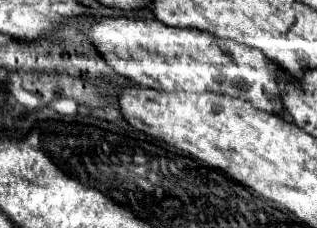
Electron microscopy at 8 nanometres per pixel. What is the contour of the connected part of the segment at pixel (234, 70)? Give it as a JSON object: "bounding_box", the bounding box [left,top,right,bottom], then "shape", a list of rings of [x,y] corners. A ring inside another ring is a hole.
{"bounding_box":[89,19,299,115],"shape":[[[99,19],[99,21],[93,21],[89,25],[89,31],[91,31],[91,39],[93,39],[93,45],[95,49],[99,51],[99,55],[105,59],[107,65],[111,65],[119,75],[135,81],[137,85],[141,87],[149,87],[149,89],[157,89],[157,91],[167,91],[167,93],[177,93],[177,91],[191,91],[191,93],[219,93],[219,95],[229,95],[229,97],[241,97],[243,101],[251,103],[253,107],[265,111],[265,113],[273,113],[273,115],[279,115],[283,113],[283,101],[277,97],[277,87],[281,83],[293,83],[293,85],[299,85],[299,81],[295,81],[295,77],[271,77],[269,73],[275,73],[277,71],[277,63],[273,63],[271,59],[267,59],[259,49],[251,49],[251,47],[243,47],[235,41],[223,41],[211,33],[202,32],[197,29],[179,29],[179,27],[169,27],[169,25],[163,25],[161,21],[153,21],[153,19]]]}

